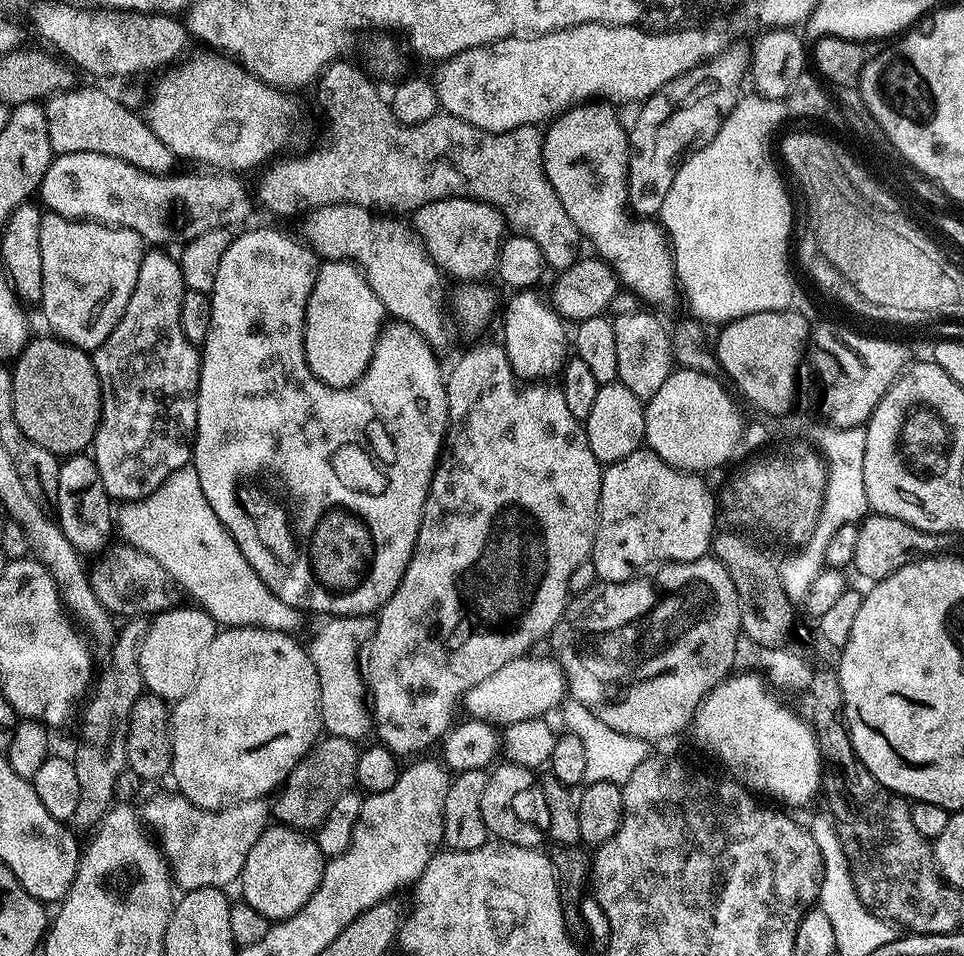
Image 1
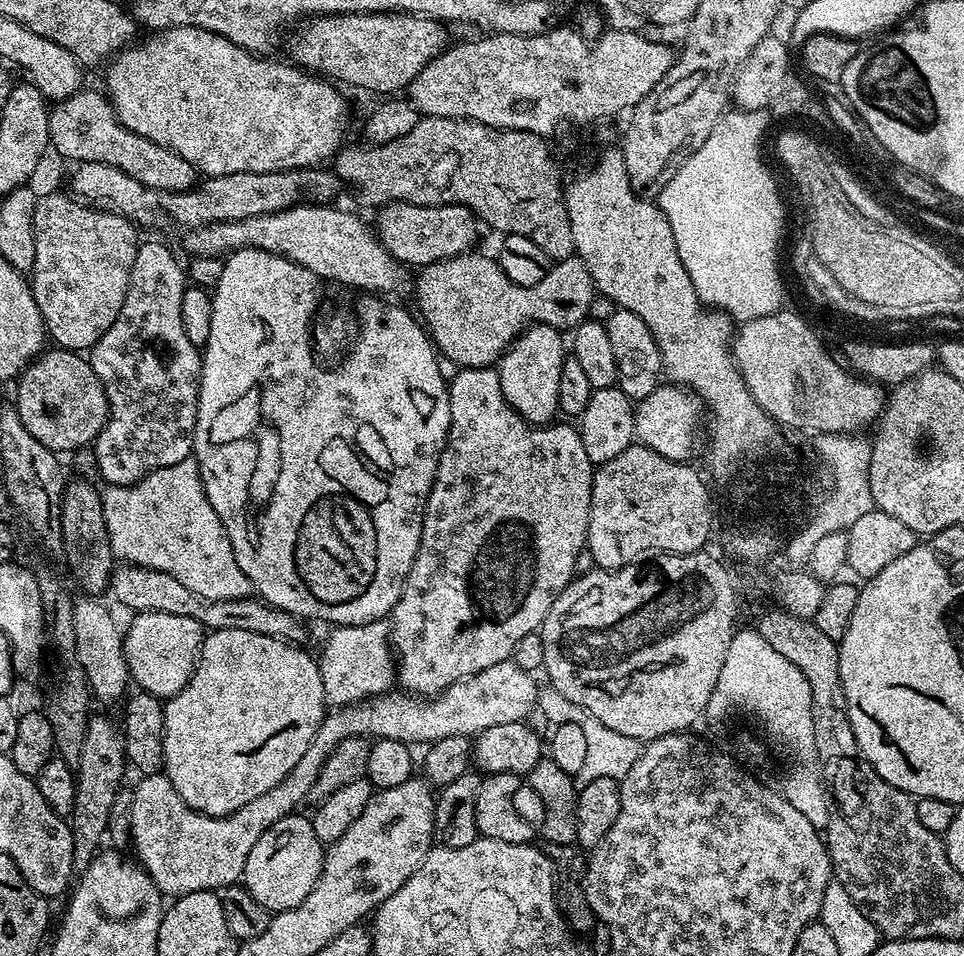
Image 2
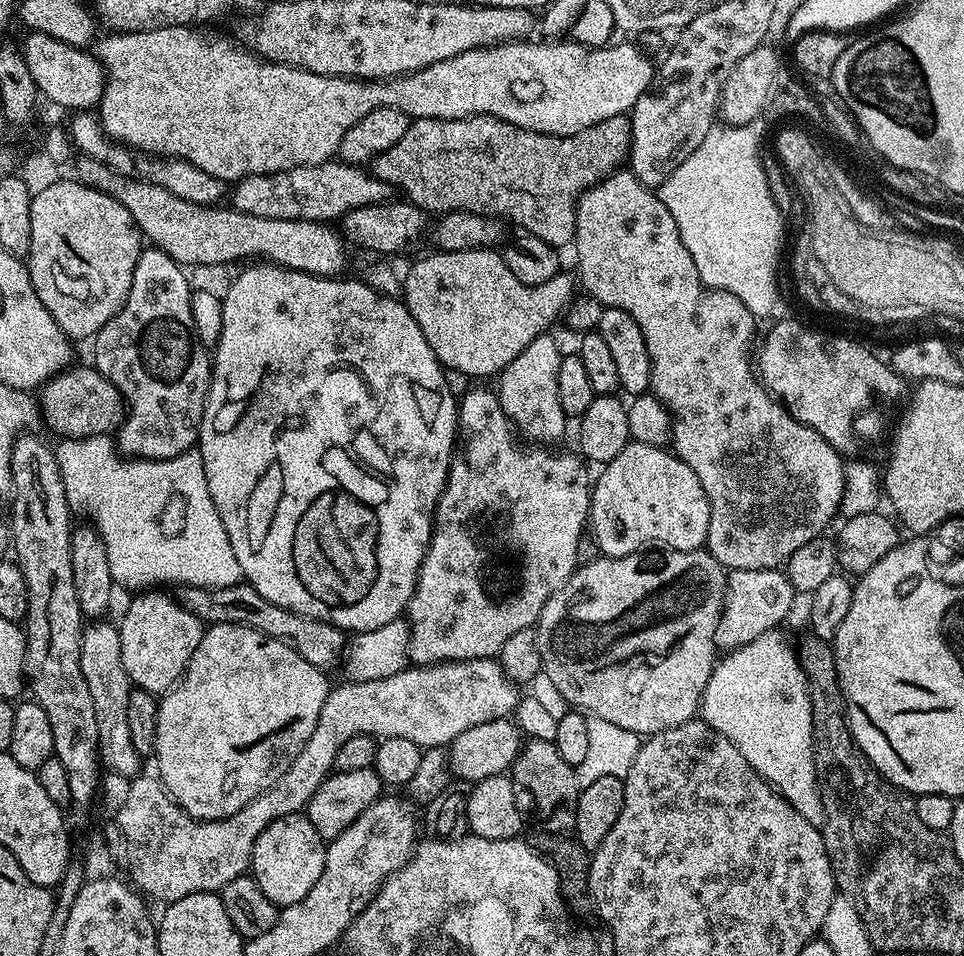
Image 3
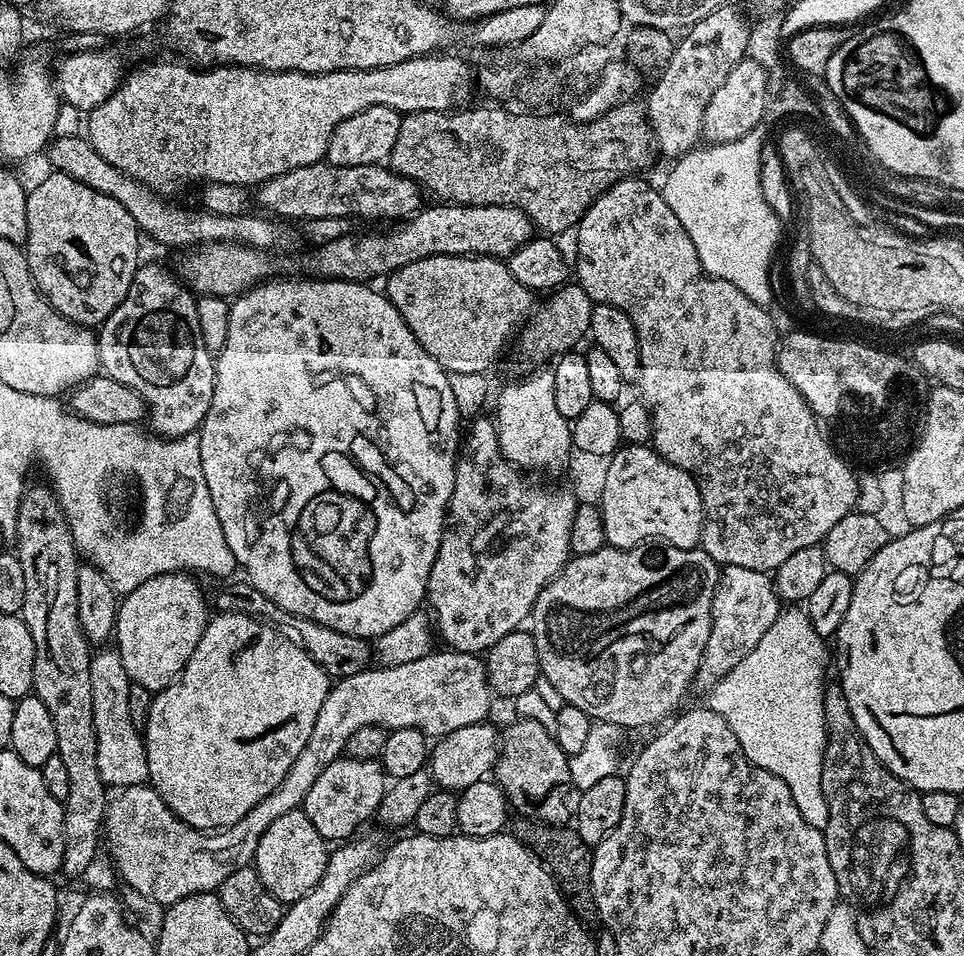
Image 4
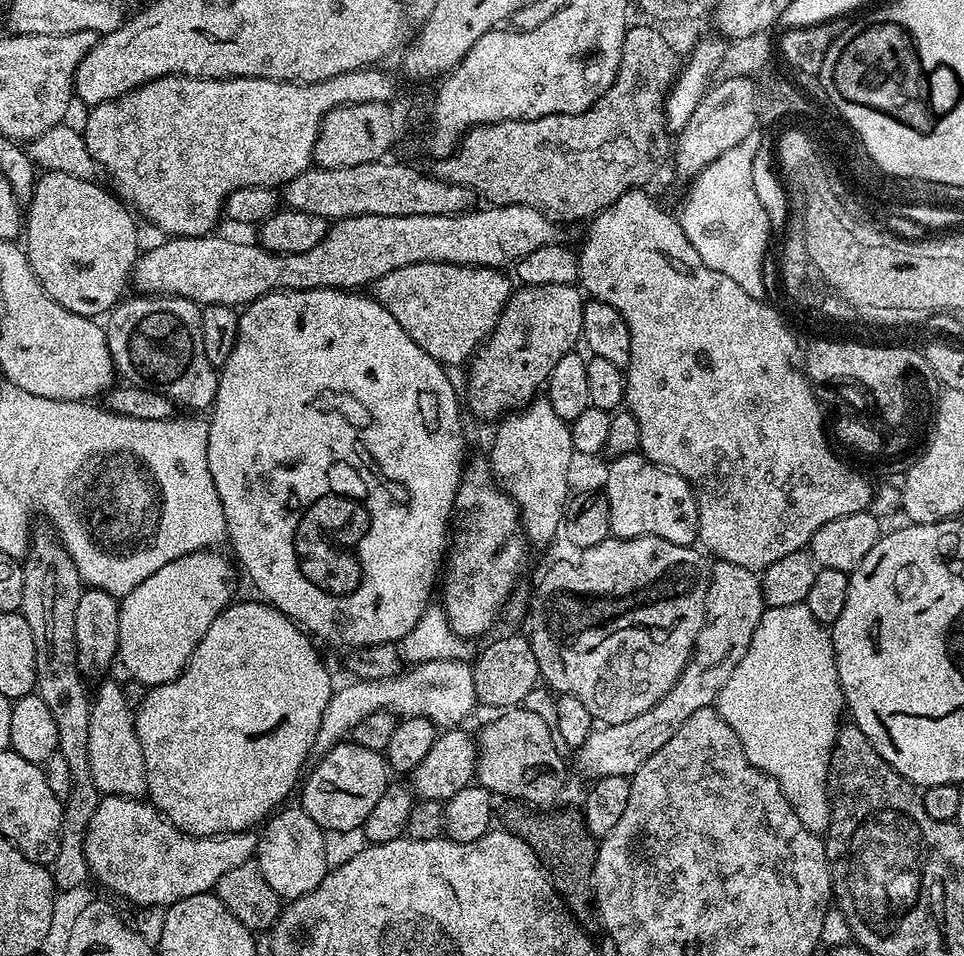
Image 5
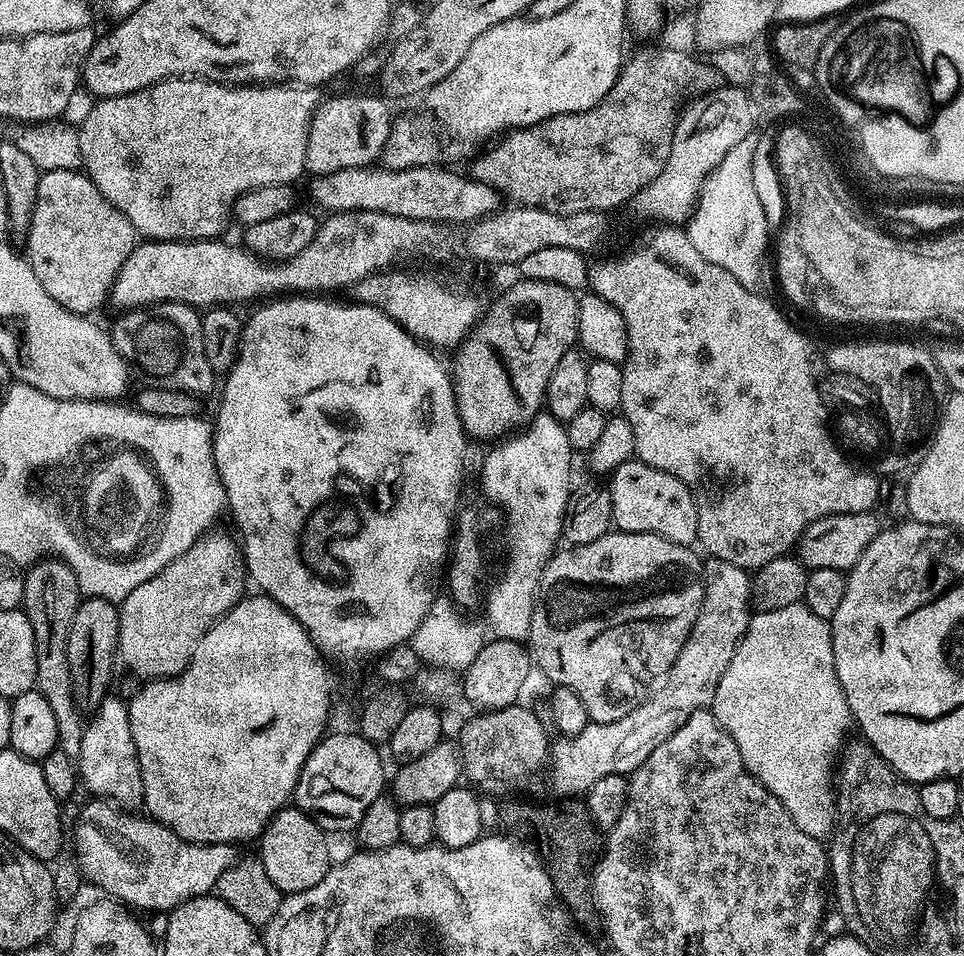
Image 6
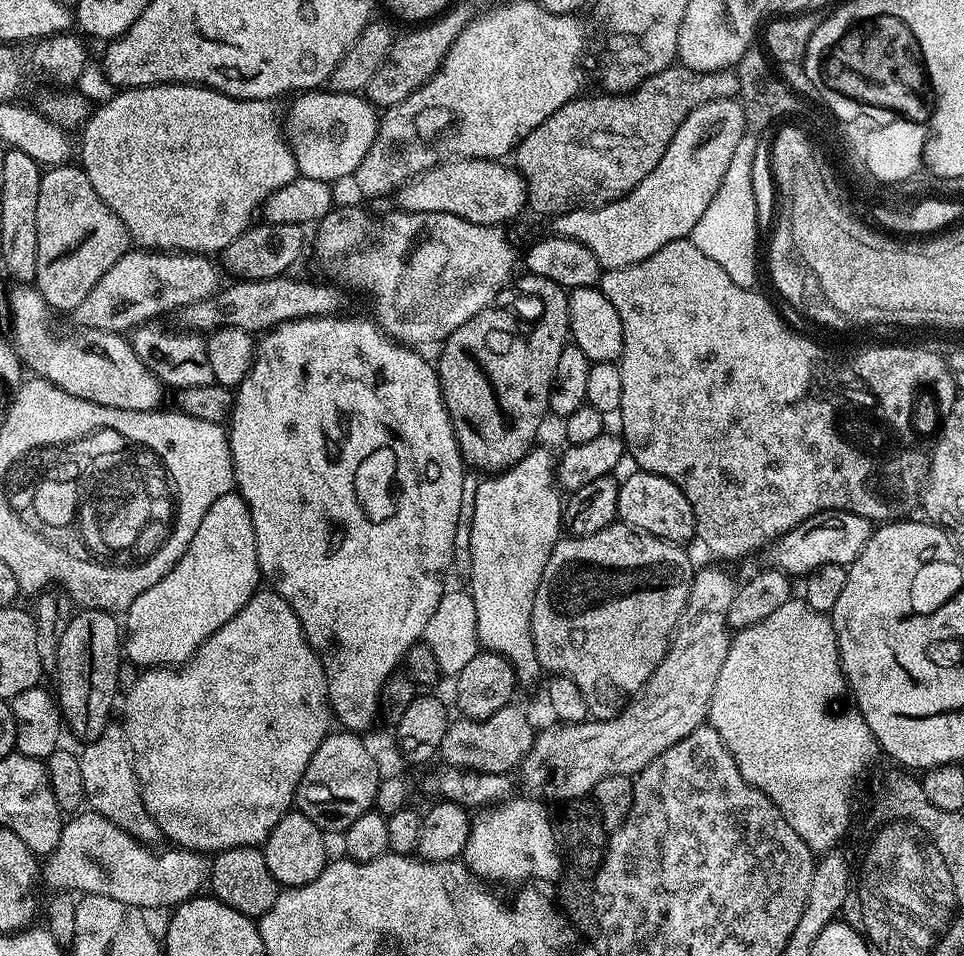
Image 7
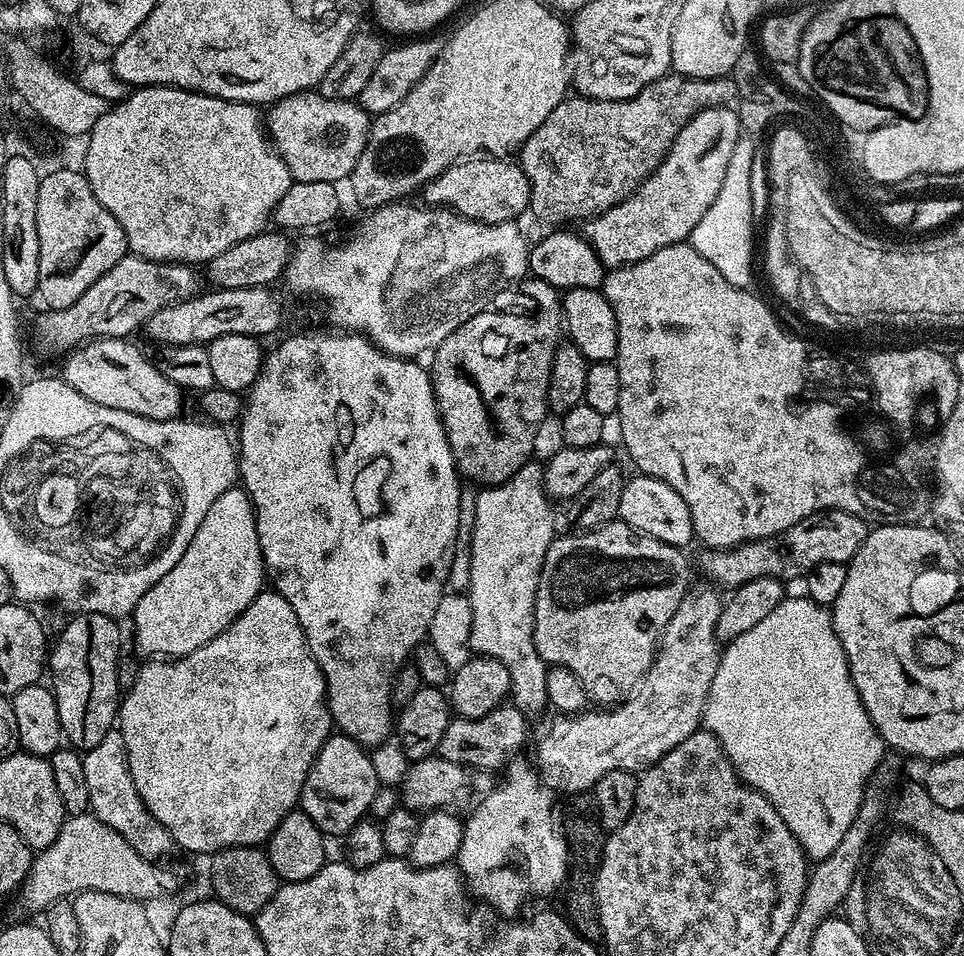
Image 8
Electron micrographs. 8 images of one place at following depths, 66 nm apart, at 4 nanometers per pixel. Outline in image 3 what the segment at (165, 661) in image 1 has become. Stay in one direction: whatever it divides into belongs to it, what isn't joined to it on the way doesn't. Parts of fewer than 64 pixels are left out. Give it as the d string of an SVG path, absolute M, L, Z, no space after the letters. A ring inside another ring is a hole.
M148 590L136 594L128 604L124 617L118 620L120 641L122 642L122 666L126 666L126 674L133 685L153 694L171 692L180 683L188 668L194 650L198 650L198 642L204 637L205 625L193 612L180 605L180 601L171 595L163 596L163 591Z

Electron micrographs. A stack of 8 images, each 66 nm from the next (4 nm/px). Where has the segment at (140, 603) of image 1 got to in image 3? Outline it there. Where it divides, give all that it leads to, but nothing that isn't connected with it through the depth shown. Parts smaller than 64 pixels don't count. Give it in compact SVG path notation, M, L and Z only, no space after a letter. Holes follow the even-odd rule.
M247 582L221 588L199 588L186 584L177 587L174 596L180 601L182 607L193 612L205 625L241 624L250 626L270 638L286 642L298 654L302 654L302 658L306 658L310 666L320 669L325 674L331 673L331 668L341 667L350 643L343 628L334 626L330 622L306 618L282 606L274 606L274 602L266 602L266 598L262 598L262 594L258 594L258 590L254 590Z

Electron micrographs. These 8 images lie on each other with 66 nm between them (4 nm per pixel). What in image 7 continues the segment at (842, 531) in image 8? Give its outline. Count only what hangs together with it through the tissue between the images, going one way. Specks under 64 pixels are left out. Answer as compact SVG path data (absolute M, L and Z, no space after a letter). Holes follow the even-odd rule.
M830 510L819 512L806 518L797 528L792 528L778 541L780 560L783 571L796 578L803 578L818 566L827 564L852 564L858 554L870 542L874 531L873 521L862 518L862 514L854 514L846 510Z

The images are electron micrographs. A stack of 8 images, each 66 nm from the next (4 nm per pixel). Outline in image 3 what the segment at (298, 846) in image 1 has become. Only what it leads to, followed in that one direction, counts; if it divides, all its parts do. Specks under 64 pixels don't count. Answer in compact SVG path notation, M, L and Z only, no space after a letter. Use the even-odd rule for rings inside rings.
M295 812L270 822L270 826L266 826L266 830L262 830L262 834L258 834L258 842L254 842L250 875L258 882L258 886L262 886L262 894L266 894L266 898L270 898L270 902L274 902L280 908L285 908L294 902L302 902L302 898L306 898L306 894L310 894L314 882L318 882L318 878L322 878L325 862L326 842L320 837L318 830L314 830L307 814Z

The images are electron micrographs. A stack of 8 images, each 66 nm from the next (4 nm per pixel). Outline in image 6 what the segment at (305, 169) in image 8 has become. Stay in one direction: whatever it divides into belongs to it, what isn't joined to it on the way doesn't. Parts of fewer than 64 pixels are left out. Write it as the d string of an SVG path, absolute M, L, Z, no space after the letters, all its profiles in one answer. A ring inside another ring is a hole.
M332 96L317 103L308 126L306 168L313 177L334 174L338 170L366 168L381 159L394 116L388 113L389 105L376 96Z

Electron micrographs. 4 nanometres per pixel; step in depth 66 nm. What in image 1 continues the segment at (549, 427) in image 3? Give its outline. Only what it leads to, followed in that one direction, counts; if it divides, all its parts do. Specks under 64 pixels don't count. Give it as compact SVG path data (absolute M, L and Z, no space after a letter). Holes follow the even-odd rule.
M520 290L515 293L516 296L509 304L508 309L504 312L504 340L502 339L502 347L504 353L508 355L508 361L512 367L512 372L521 381L524 382L544 382L547 376L555 377L560 369L564 367L564 361L570 355L570 332L565 321L560 319L554 308L535 296L537 293L532 290Z

